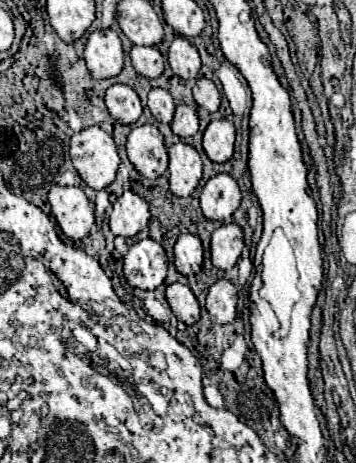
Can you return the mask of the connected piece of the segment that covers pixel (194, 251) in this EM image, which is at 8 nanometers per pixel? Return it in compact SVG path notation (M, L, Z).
M181 234L173 246L173 260L177 272L191 278L193 274L201 272L203 264L203 246L199 236L193 234Z

